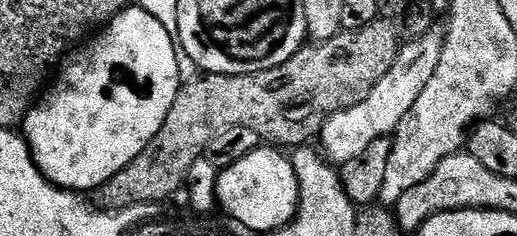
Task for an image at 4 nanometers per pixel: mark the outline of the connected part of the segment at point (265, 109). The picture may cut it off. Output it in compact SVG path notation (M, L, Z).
M378 19L370 23L370 27L362 27L355 31L342 31L334 39L326 39L305 44L286 63L278 67L263 69L257 73L242 75L222 75L221 73L204 73L185 80L174 99L174 107L170 107L170 115L166 115L166 123L146 143L146 147L114 179L110 179L95 190L94 201L99 208L129 209L135 205L155 205L167 202L176 192L185 188L190 167L210 147L210 143L222 131L230 127L250 127L250 131L258 131L261 142L272 147L304 147L308 141L317 136L320 128L338 111L346 111L358 103L362 103L378 87L378 83L394 67L394 59L400 54L402 41L398 30L391 21Z

